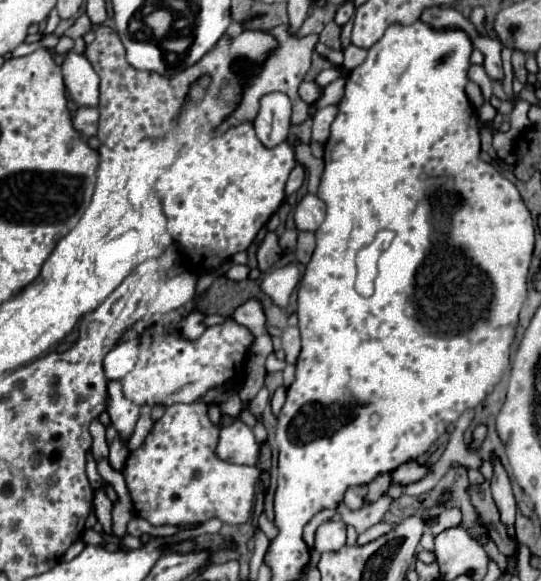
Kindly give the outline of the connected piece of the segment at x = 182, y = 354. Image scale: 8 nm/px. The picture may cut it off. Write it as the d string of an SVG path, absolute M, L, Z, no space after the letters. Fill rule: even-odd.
M153 301L146 315L139 321L147 321L147 327L143 327L138 333L136 321L123 335L121 341L131 341L137 339L137 365L133 367L131 373L127 373L121 379L123 393L127 399L137 403L139 407L143 405L173 405L173 403L193 403L195 399L203 397L211 387L217 387L231 377L235 377L241 367L245 367L247 351L251 347L251 333L243 327L237 325L235 321L227 321L225 325L215 325L207 327L203 337L197 341L187 341L183 339L177 328L178 320L169 320L169 311L163 313L159 319L153 319ZM170 324L170 331L169 331ZM205 339L209 339L209 349L205 345Z

